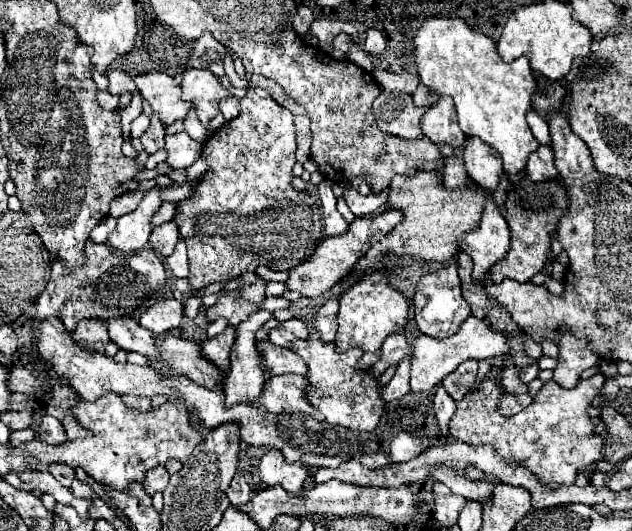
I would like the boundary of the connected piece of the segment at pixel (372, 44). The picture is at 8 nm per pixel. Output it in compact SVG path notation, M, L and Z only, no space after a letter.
M369 30L369 32L365 34L363 50L365 50L367 54L379 54L379 52L383 52L383 48L385 48L385 38L383 38L383 34L381 34L379 30Z

